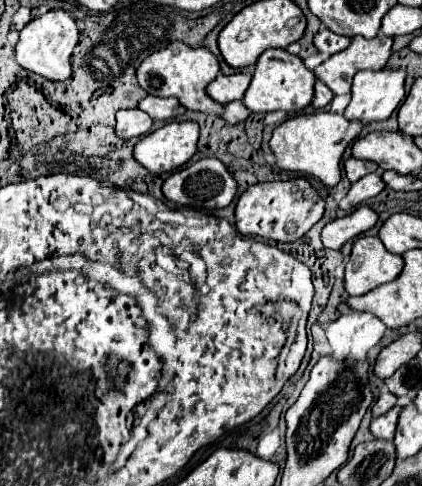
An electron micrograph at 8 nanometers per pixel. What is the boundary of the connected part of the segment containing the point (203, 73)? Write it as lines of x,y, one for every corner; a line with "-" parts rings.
169,42
167,46
163,46
161,50
153,52
151,56
147,56
139,68
135,70
137,82
139,86
153,96
173,96
177,98
187,110
199,110
205,114
215,114
219,118
223,118
227,124
237,124
237,122
245,122
245,118
249,116
249,110
241,104
241,102
231,102
231,104
219,104
215,100
211,100
211,96
207,96
207,84
211,80
217,78
217,74
221,72
219,68
219,60
215,54
211,54
205,46
187,46
183,42

